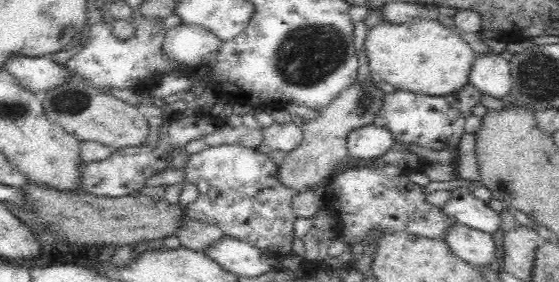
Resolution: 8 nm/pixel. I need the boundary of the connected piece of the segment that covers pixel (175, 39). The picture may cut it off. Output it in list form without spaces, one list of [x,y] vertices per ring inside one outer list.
[[[180,23],[165,32],[162,53],[174,65],[192,67],[201,64],[208,52],[215,52],[222,41],[205,28]]]

